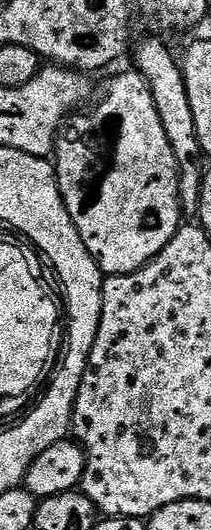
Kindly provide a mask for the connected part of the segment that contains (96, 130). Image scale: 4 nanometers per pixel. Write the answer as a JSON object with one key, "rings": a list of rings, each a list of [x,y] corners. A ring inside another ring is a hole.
{"rings":[[[138,71],[130,72],[119,73],[108,83],[107,94],[104,95],[103,102],[100,105],[92,104],[86,111],[76,112],[64,124],[63,128],[59,130],[58,137],[55,138],[55,151],[53,154],[54,160],[57,162],[57,177],[59,173],[57,187],[61,191],[65,207],[81,235],[81,243],[85,243],[89,255],[93,255],[95,262],[107,275],[135,273],[142,265],[148,265],[171,242],[173,235],[179,230],[181,224],[179,168],[177,167],[177,159],[173,155],[173,147],[169,143],[169,135],[165,135],[165,127],[161,127],[161,115],[157,115],[157,103],[153,103],[149,83]]]}

